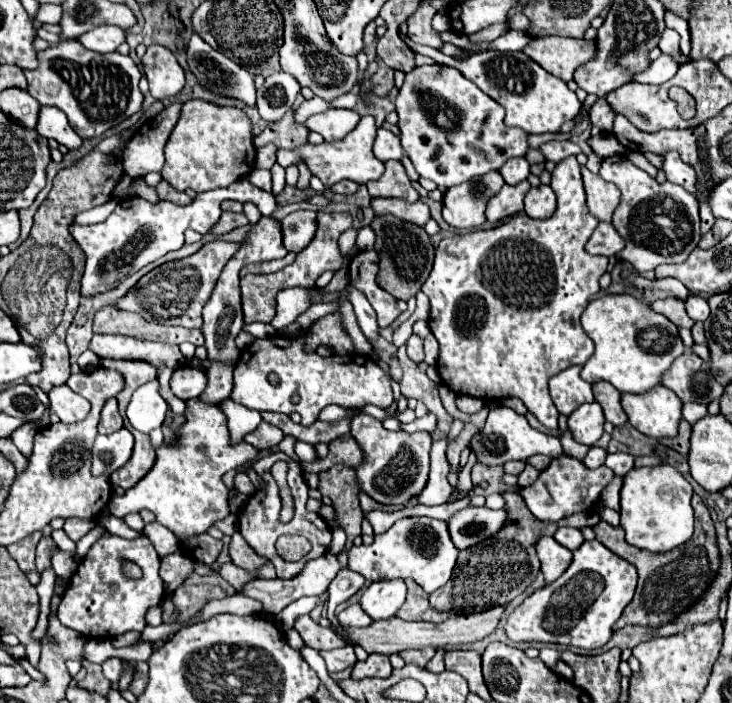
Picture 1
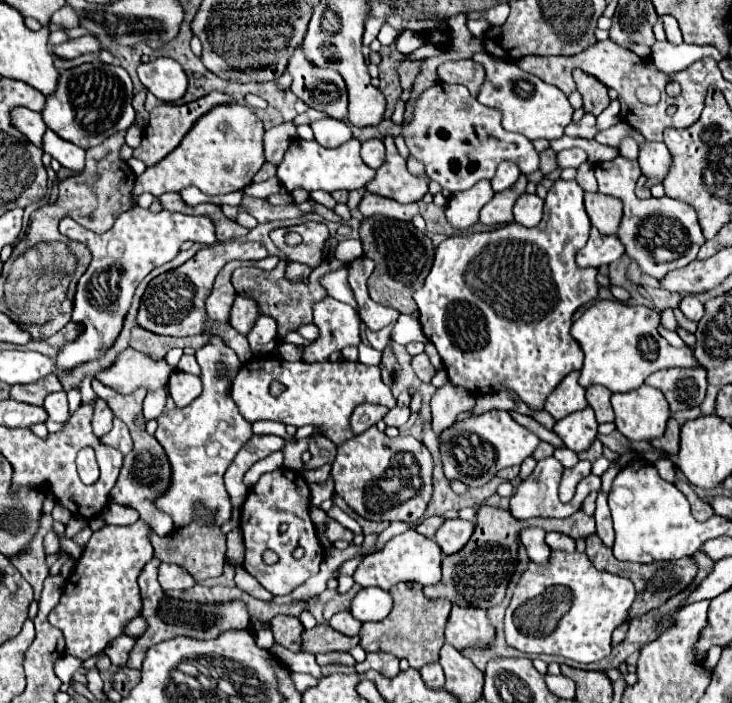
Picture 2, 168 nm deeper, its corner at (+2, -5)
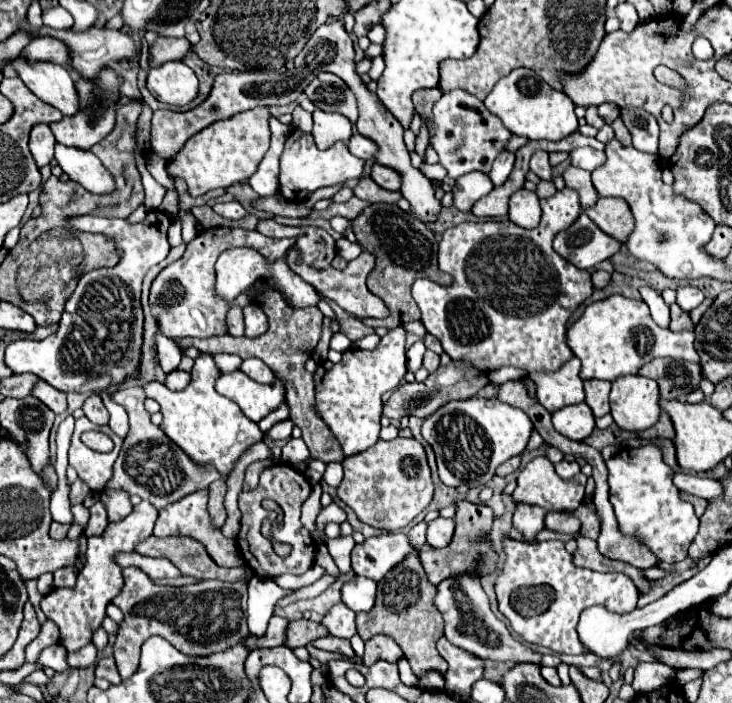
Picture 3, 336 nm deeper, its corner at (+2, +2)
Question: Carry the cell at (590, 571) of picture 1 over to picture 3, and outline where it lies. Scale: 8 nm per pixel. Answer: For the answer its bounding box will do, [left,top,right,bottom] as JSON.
[496,540,638,654]

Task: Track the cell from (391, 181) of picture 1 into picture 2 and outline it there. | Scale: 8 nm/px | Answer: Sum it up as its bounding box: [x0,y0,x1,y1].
[366,135,430,203]

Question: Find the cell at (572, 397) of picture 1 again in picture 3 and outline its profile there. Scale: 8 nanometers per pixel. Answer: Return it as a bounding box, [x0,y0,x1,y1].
[530,358,584,412]

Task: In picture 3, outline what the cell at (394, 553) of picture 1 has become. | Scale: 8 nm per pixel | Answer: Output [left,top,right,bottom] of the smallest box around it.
[352,532,418,582]

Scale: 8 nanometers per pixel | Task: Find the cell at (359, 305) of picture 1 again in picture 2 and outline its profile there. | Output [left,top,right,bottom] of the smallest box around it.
[320,267,356,307]

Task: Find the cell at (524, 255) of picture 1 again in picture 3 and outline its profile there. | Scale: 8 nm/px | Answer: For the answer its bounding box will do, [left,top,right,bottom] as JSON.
[412,188,594,374]

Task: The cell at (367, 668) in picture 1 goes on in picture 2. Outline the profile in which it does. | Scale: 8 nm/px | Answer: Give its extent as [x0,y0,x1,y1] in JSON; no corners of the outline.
[356,653,400,677]

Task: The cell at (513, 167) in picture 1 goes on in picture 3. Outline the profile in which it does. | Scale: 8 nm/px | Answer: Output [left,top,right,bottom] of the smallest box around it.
[488,150,514,186]

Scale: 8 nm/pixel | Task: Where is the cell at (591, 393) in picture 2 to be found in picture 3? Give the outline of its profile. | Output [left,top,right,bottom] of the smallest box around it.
[584,380,610,418]

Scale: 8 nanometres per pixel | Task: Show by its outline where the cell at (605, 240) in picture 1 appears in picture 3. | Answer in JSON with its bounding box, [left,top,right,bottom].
[554,212,622,270]

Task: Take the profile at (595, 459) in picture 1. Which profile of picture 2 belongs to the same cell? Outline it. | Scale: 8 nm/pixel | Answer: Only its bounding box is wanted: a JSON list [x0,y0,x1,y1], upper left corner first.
[560,461,592,501]

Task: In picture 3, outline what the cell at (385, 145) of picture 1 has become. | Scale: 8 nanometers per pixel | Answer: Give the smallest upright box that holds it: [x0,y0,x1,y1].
[348,134,376,160]

